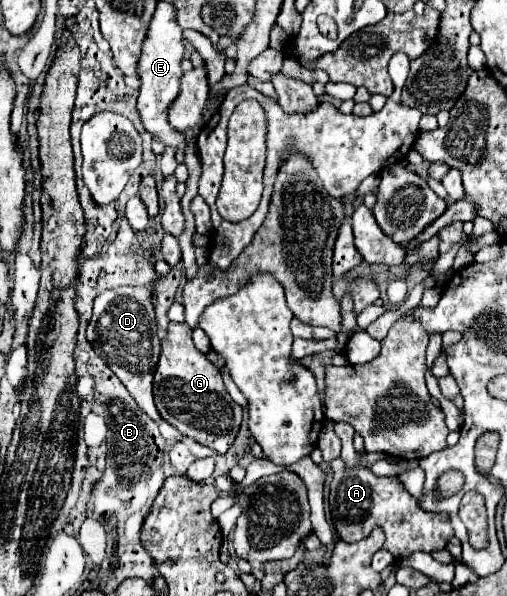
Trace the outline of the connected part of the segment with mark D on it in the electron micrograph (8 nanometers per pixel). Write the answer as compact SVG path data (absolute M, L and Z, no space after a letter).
M120 287L118 299L112 299L112 291L104 291L94 299L94 313L86 331L94 351L114 371L114 375L130 391L138 407L156 423L162 421L154 397L152 397L152 375L160 355L160 339L156 335L156 319L152 307L152 295L144 287Z

